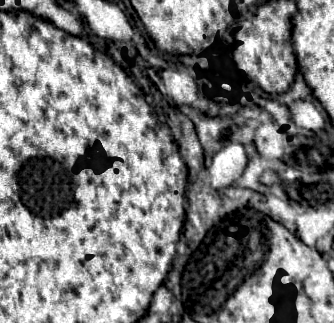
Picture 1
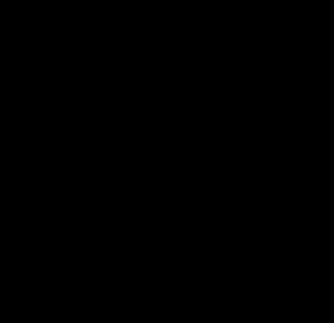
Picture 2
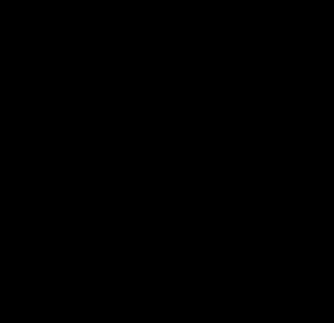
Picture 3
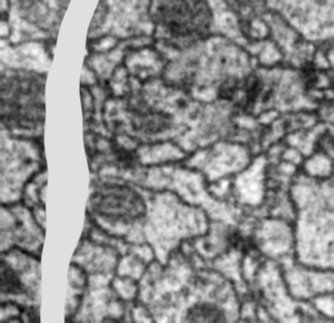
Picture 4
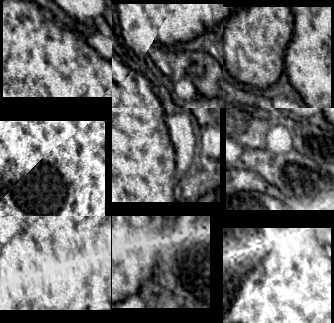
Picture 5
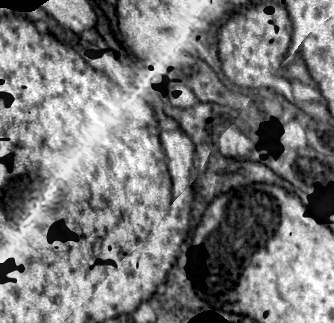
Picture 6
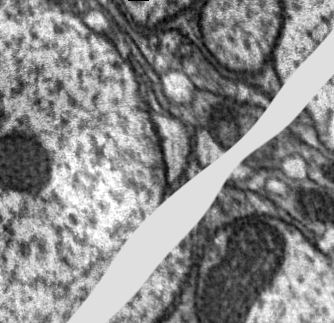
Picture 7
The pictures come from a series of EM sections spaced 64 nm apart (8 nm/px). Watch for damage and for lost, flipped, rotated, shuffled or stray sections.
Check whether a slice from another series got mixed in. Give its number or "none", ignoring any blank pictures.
4

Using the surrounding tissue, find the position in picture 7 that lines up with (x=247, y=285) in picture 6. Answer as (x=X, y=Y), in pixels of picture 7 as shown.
(x=254, y=322)

